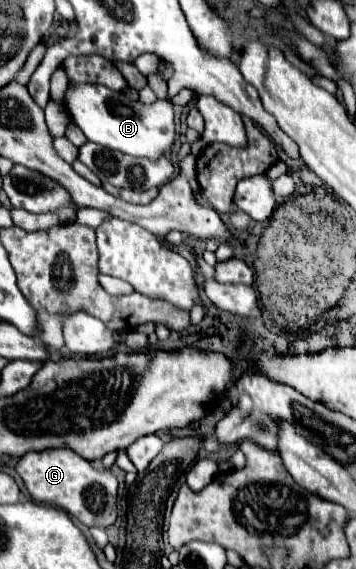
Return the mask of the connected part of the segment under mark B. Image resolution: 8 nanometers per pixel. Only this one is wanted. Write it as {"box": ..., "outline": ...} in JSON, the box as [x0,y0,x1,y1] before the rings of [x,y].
{"box":[64,85,176,161],"outline":[[[70,85],[64,95],[64,105],[72,117],[72,123],[82,129],[88,141],[100,143],[114,151],[156,161],[170,153],[174,145],[176,115],[170,101],[154,101],[148,105],[140,99],[126,97],[124,93],[110,91],[104,85]]]}

